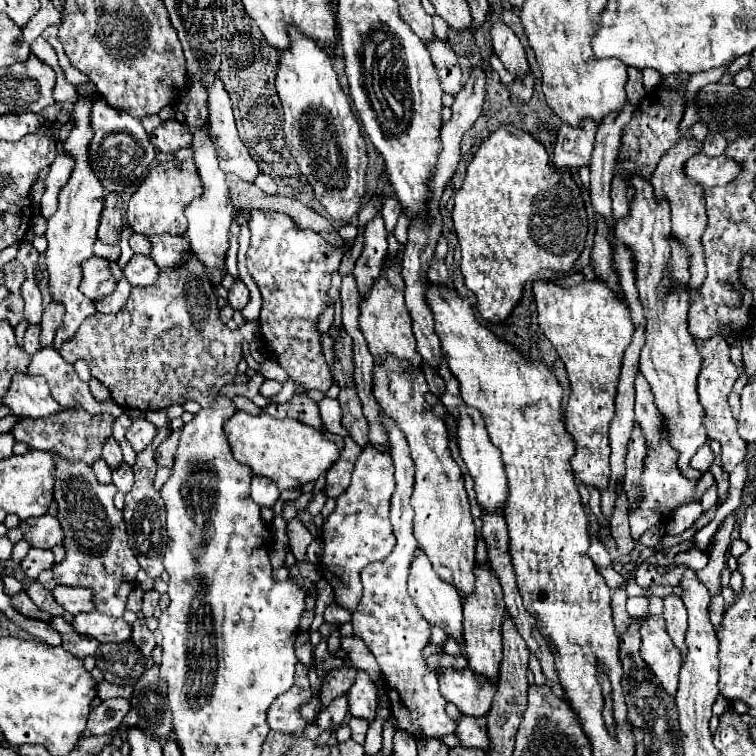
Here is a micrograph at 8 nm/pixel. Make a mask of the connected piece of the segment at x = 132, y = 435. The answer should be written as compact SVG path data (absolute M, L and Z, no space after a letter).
M138 419L138 421L134 421L132 427L128 429L126 439L130 441L132 449L138 453L138 451L146 449L146 447L152 443L152 439L156 437L156 433L158 433L158 429L156 429L150 421L146 421L146 419Z

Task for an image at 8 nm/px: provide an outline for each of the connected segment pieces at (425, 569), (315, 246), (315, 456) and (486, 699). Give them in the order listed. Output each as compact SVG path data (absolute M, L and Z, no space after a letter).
M418 551L412 559L410 565L410 579L408 579L408 591L414 599L414 603L418 605L418 611L424 615L426 621L430 621L430 625L438 625L442 627L452 639L456 639L456 643L460 647L464 647L464 633L462 633L462 599L456 593L454 585L448 585L444 579L440 579L434 569L430 559L426 557L424 551Z
M252 211L248 227L252 239L246 265L264 301L258 319L260 337L296 385L302 385L306 391L316 389L326 393L334 379L320 349L316 321L330 303L330 277L338 269L346 249L334 249L318 233L298 229L284 213Z
M236 411L234 417L226 421L224 429L228 433L234 459L252 467L254 475L264 475L272 479L280 491L294 489L304 483L316 483L318 477L326 473L340 455L338 447L328 441L322 431L302 425L300 421L274 419L266 413L248 415Z
M438 669L440 673L440 691L446 701L454 703L464 715L484 717L490 711L496 685L486 677L472 673L470 669L452 671Z

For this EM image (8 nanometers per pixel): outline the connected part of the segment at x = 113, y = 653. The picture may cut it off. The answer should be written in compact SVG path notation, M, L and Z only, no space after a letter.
M132 641L106 643L96 651L96 667L104 673L106 681L118 685L136 685L144 673L146 657Z

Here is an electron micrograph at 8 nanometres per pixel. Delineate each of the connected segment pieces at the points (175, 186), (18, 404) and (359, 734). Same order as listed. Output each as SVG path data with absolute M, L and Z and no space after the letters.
M170 159L150 171L150 175L144 179L144 183L138 187L138 191L132 195L128 203L128 223L134 233L152 237L152 235L184 235L186 233L186 217L184 217L184 207L194 199L200 197L204 191L204 185L200 181L198 169L192 159L188 161L178 161Z
M16 375L8 393L4 395L4 405L18 417L48 417L52 413L60 413L60 405L52 399L48 383L44 377L32 375Z
M352 717L352 719L348 721L348 727L352 729L352 739L362 745L362 743L364 743L364 737L366 737L366 731L368 731L368 723L364 723L364 719Z

